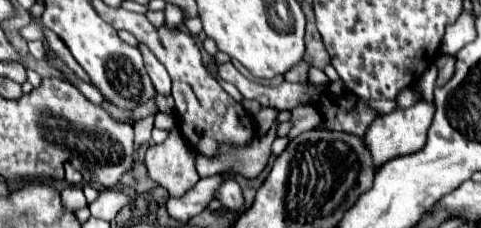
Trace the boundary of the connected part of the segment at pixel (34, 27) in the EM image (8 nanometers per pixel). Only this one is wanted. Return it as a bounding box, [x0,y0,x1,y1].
[19,20,45,42]

